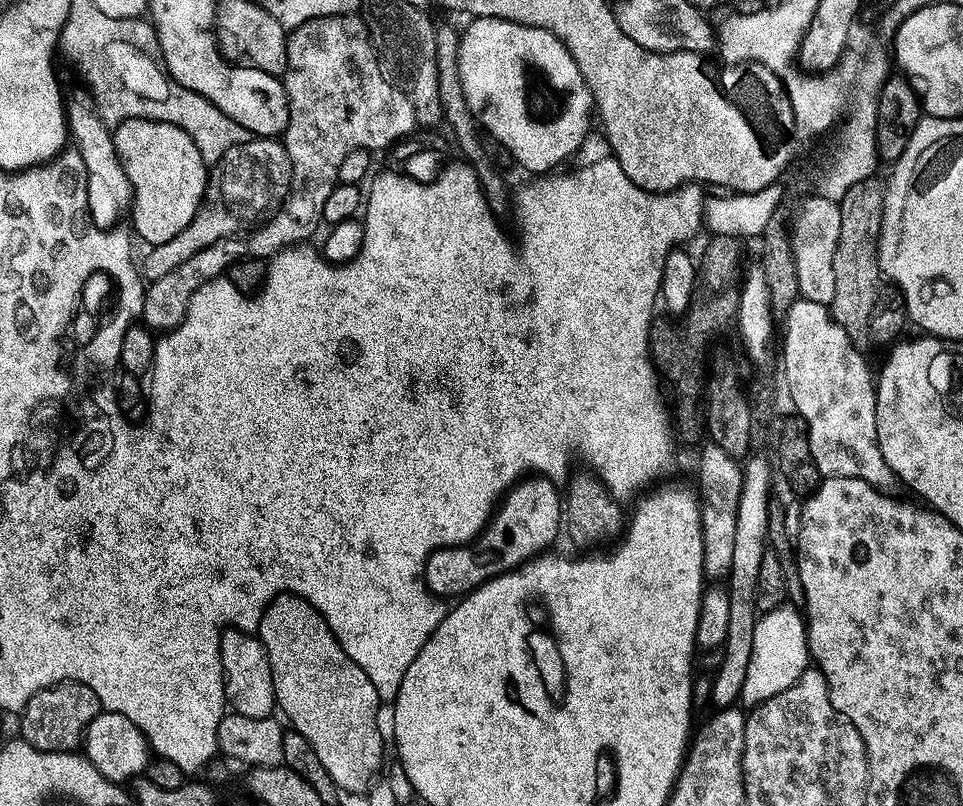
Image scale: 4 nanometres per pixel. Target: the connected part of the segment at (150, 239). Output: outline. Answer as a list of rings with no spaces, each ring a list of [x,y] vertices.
[[[130,118],[126,122],[115,125],[114,137],[117,154],[132,183],[133,198],[130,219],[132,218],[132,224],[136,227],[137,234],[145,240],[145,245],[148,246],[170,242],[170,238],[174,238],[174,234],[186,230],[186,226],[200,208],[200,202],[204,198],[204,189],[208,187],[209,165],[205,164],[198,146],[194,146],[190,134],[186,134],[186,130],[173,124]]]

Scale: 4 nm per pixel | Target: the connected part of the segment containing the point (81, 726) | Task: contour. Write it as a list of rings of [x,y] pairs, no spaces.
[[[79,682],[52,684],[48,688],[38,690],[26,702],[18,716],[19,735],[38,750],[71,752],[81,747],[88,724],[101,710],[98,694],[94,694],[90,686]]]

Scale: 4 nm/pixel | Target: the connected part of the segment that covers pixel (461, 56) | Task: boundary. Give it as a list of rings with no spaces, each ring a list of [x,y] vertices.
[[[475,17],[469,21],[469,26],[461,33],[460,53],[458,54],[458,70],[460,71],[460,81],[462,82],[462,90],[464,97],[468,103],[468,109],[472,111],[472,115],[476,117],[479,127],[483,129],[489,137],[510,150],[513,154],[515,163],[521,168],[529,168],[530,171],[536,172],[532,174],[548,174],[553,171],[555,164],[563,162],[567,156],[572,156],[580,148],[580,143],[584,140],[584,135],[588,132],[588,123],[594,120],[594,105],[592,102],[592,92],[588,88],[586,78],[582,74],[582,70],[578,66],[578,62],[574,60],[568,47],[563,40],[540,27],[530,27],[526,24],[514,23],[512,20],[494,19],[492,17]]]

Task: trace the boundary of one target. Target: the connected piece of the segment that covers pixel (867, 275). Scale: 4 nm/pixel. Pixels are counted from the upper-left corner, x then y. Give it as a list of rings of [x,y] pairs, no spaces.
[[[873,176],[855,183],[838,202],[842,223],[834,250],[834,298],[829,304],[829,312],[845,330],[851,344],[863,352],[891,343],[906,325],[906,314],[901,307],[887,308],[880,300],[879,238],[884,218],[885,187],[878,180]]]

